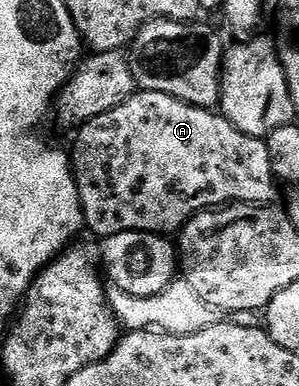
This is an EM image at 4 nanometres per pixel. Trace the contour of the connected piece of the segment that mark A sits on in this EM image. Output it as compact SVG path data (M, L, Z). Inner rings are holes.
M138 90L123 105L95 117L89 123L80 124L77 135L77 144L71 147L71 162L73 164L73 176L77 178L77 192L81 198L81 208L85 214L85 227L93 230L98 237L106 237L113 234L127 233L128 231L141 231L143 234L162 235L173 237L185 226L187 220L200 211L216 209L230 203L252 203L254 205L269 205L274 202L277 195L278 180L271 169L271 153L269 144L265 139L256 139L254 135L244 135L231 121L216 110L208 107L192 107L190 103L179 101L167 93L158 91Z

